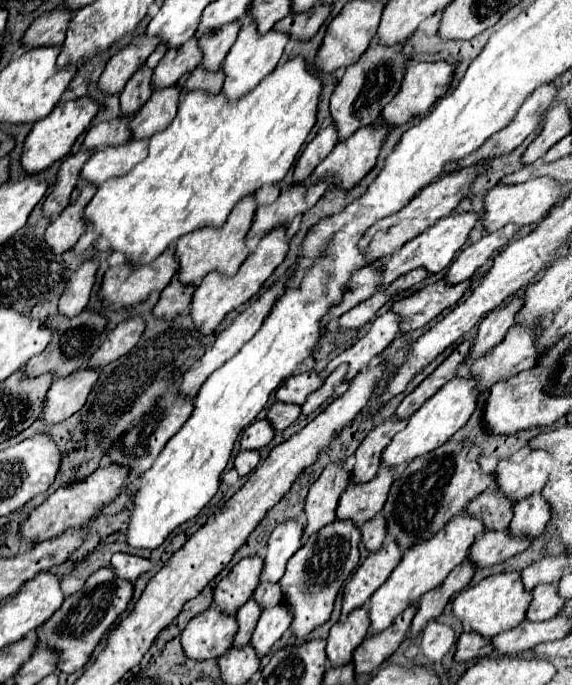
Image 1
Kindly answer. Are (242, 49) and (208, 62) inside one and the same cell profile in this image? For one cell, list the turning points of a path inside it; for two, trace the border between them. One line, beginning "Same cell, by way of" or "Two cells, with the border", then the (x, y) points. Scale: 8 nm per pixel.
Two cells, with the border (221, 68), (226, 55), (228, 55), (232, 45), (234, 45), (238, 38), (238, 33), (244, 21)

